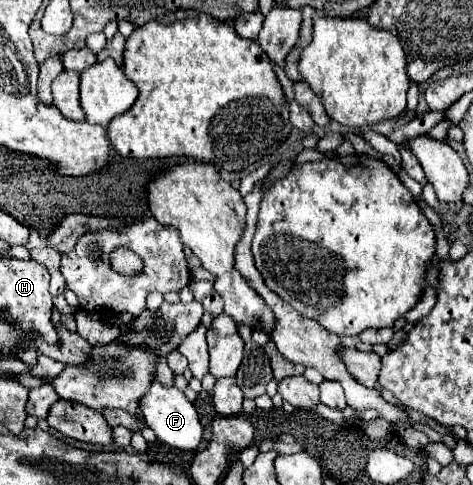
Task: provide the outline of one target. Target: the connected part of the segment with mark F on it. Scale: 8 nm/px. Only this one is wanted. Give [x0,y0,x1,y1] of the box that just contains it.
[141,380,203,450]

